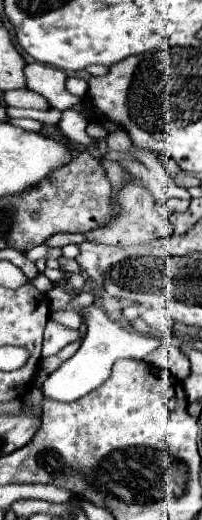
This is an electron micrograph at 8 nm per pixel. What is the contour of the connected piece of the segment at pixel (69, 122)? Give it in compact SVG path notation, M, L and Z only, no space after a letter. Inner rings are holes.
M67 108L61 112L61 120L57 124L61 128L61 132L69 138L69 142L73 144L81 144L81 146L91 146L91 150L95 150L95 142L87 136L85 126L87 120L73 108Z

